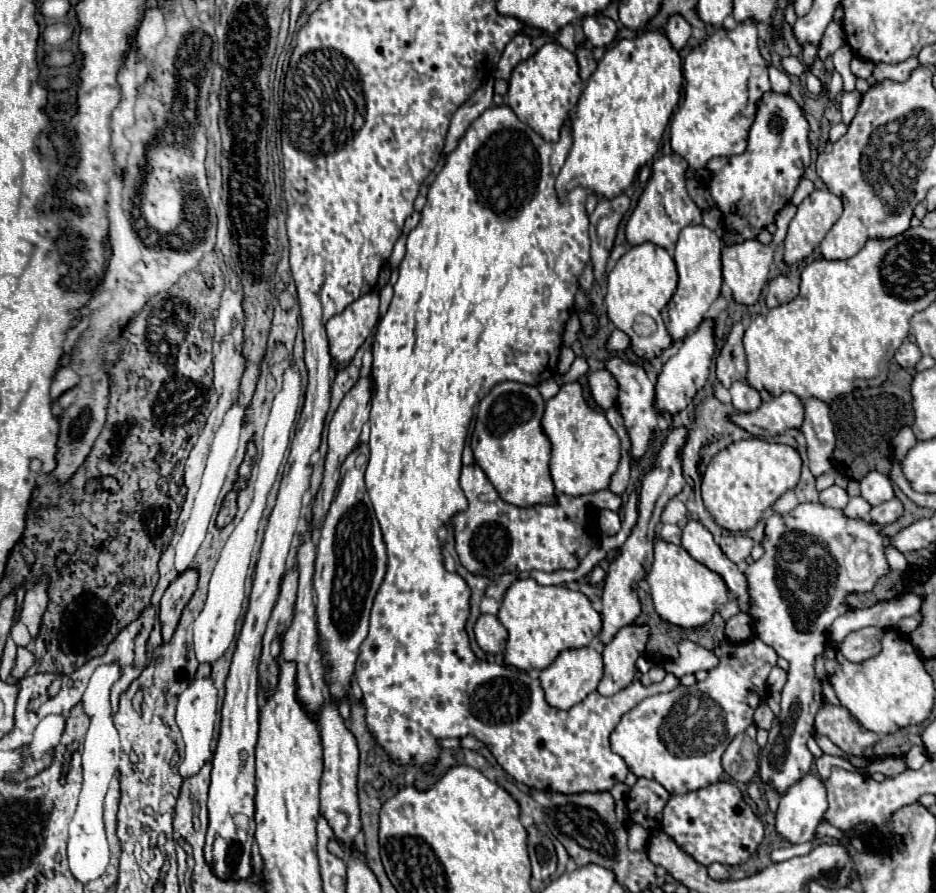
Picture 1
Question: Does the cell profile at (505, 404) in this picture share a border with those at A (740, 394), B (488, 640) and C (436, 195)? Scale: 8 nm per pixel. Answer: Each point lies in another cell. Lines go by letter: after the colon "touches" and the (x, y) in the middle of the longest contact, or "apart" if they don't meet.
A: apart
B: apart
C: touches (488, 393)

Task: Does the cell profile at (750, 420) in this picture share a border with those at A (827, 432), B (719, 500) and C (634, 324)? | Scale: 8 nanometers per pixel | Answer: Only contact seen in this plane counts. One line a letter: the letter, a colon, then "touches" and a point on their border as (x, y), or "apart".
A: touches (804, 414)
B: touches (762, 437)
C: apart

